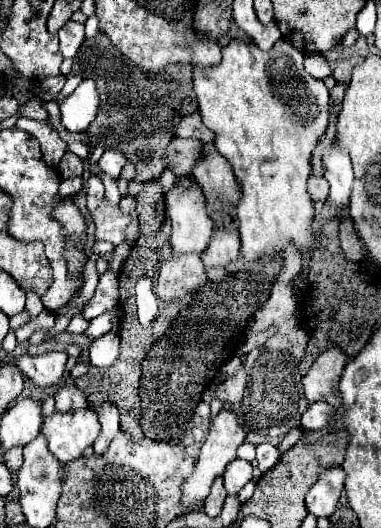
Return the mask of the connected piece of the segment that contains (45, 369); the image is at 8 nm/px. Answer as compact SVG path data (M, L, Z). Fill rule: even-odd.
M48 352L42 356L20 356L16 366L40 388L56 386L64 374L68 354L66 352Z

